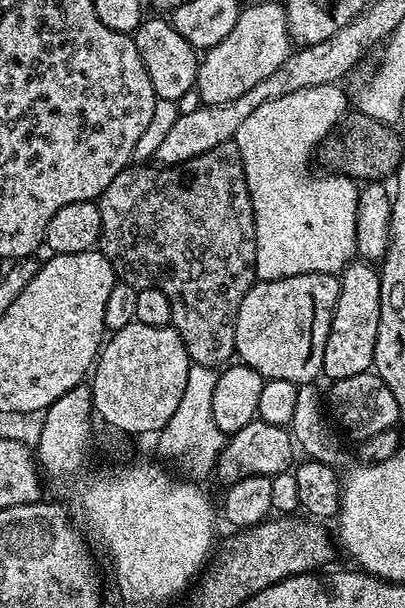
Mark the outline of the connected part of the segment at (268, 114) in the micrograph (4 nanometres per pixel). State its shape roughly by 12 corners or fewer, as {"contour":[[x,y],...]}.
{"contour":[[339,83],[254,110],[234,139],[257,281],[339,274],[357,181],[312,151],[349,107]]}

